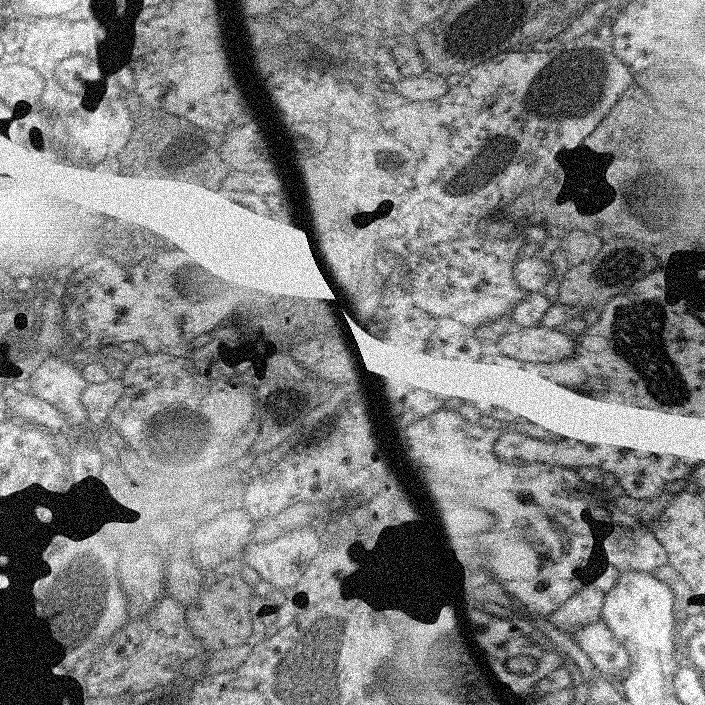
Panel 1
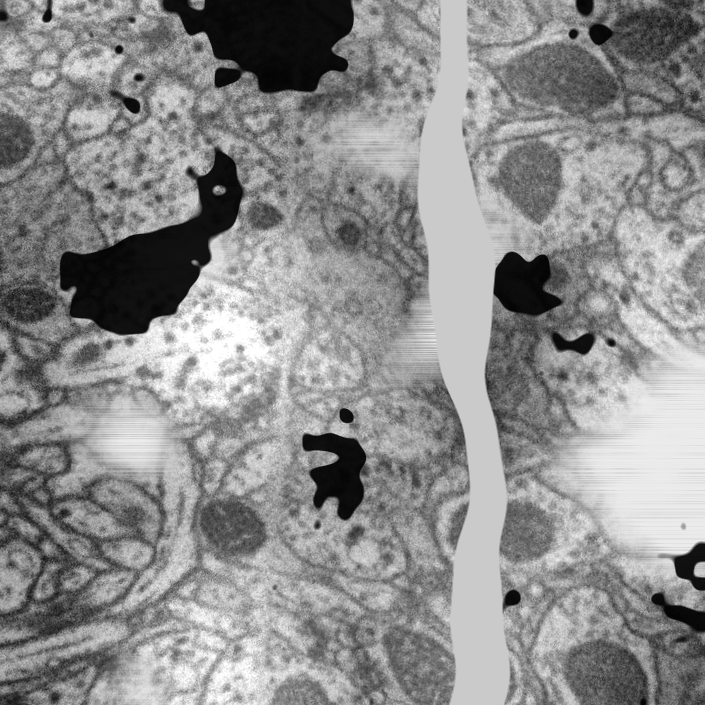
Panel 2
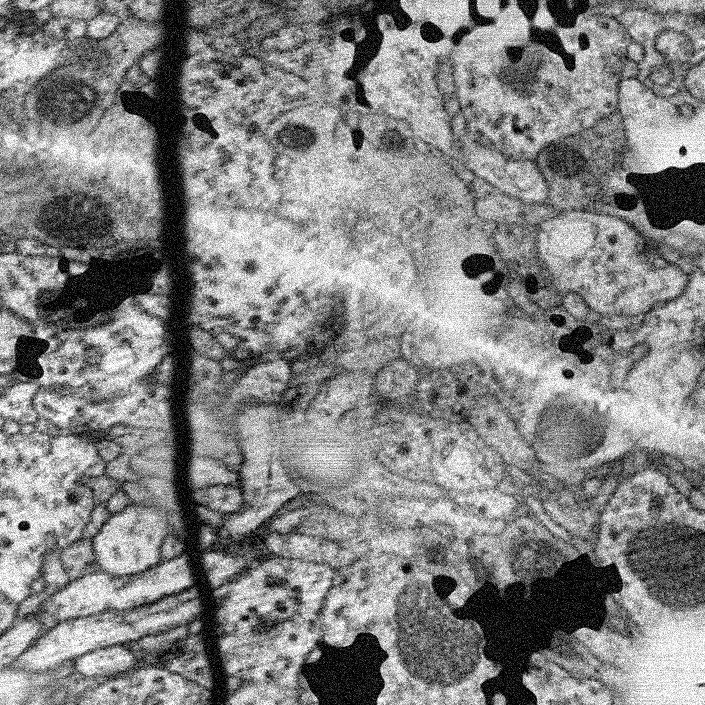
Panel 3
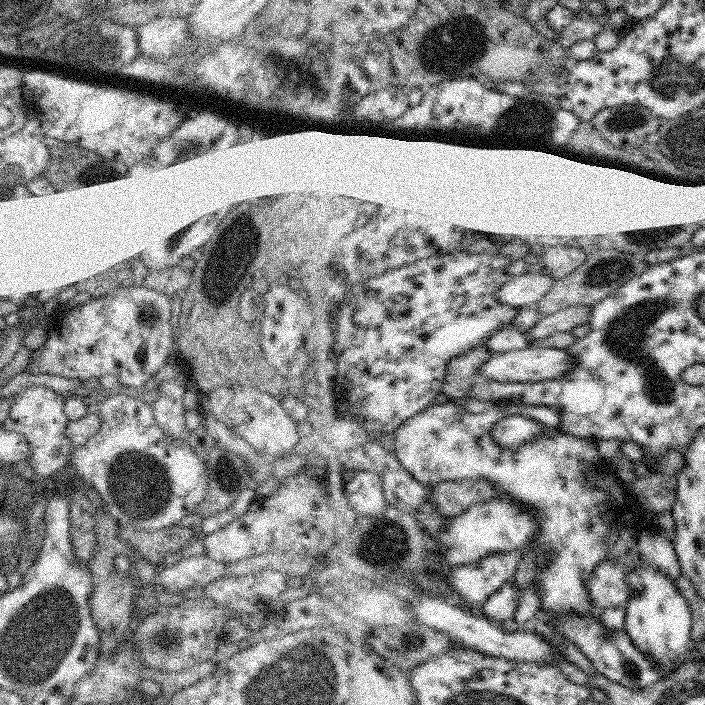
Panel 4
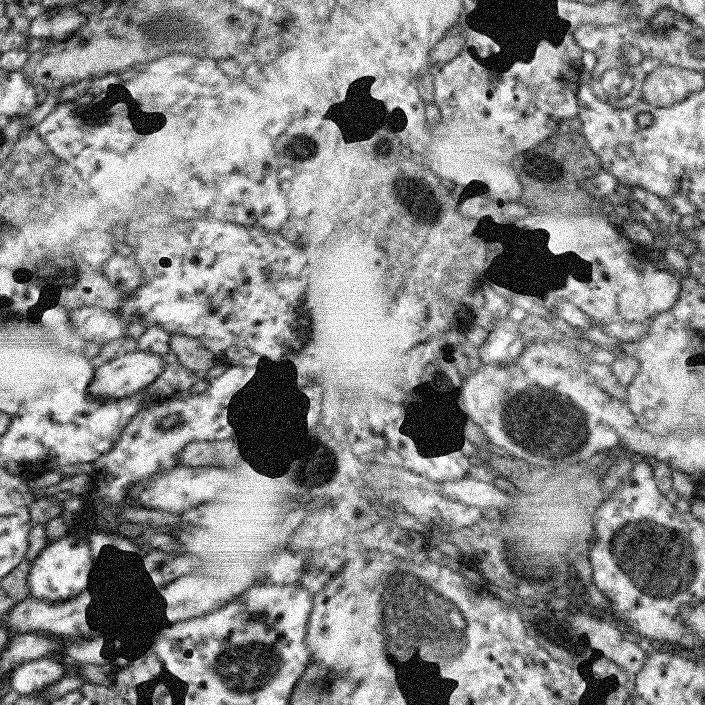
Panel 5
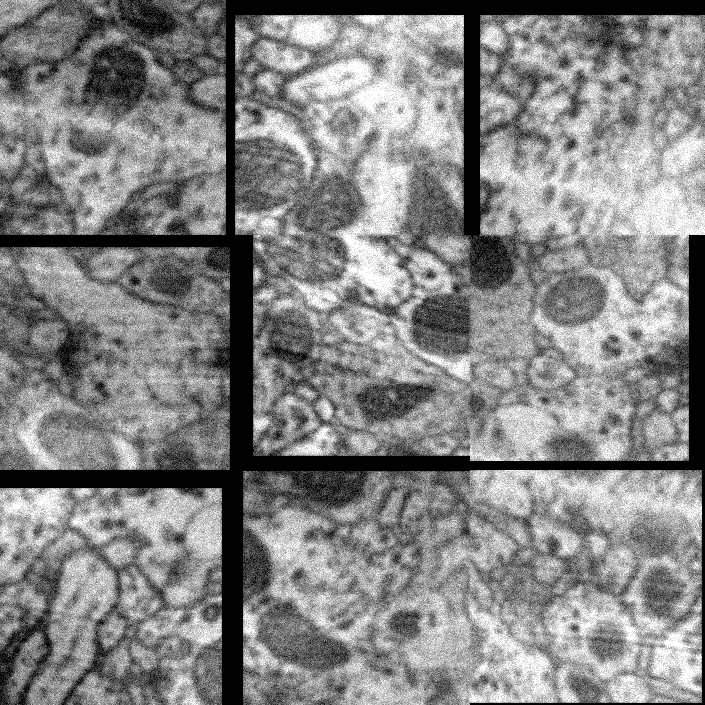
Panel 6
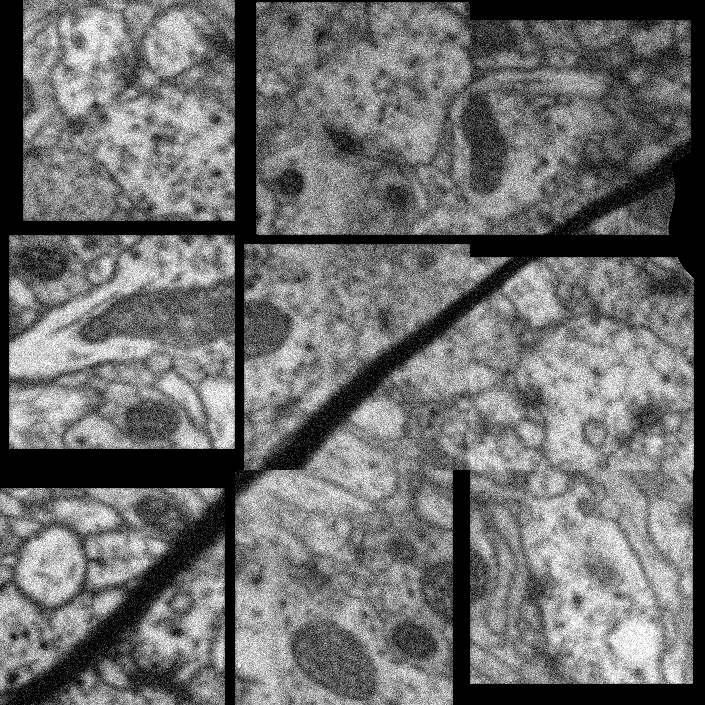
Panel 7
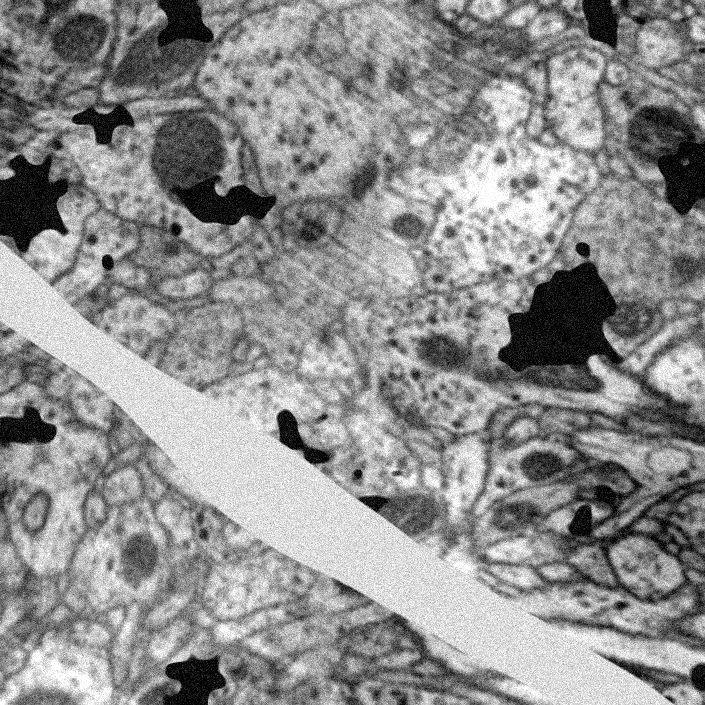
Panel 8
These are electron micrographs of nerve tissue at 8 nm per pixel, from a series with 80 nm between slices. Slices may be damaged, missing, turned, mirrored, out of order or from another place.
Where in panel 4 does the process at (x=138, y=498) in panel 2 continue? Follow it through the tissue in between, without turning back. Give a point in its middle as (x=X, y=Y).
(x=450, y=497)

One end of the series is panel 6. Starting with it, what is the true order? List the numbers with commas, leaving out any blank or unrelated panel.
6, 1, 4, 5, 3, 2, 8, 7

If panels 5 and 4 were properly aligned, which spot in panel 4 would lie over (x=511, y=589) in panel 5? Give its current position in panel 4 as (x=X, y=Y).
(x=188, y=667)

